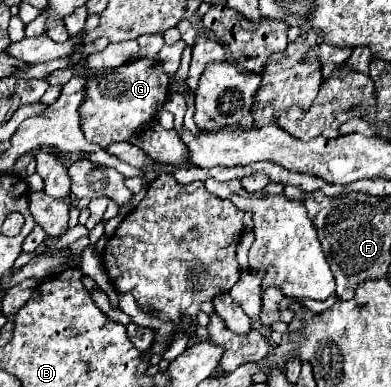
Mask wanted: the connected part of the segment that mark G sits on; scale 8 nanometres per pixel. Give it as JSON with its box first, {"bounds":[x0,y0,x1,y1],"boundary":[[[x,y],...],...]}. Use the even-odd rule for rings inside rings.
{"bounds":[79,58,171,150],"boundary":[[[137,58],[119,68],[99,70],[89,76],[87,98],[79,106],[81,130],[85,138],[103,150],[115,142],[129,140],[141,126],[153,122],[169,96],[171,78],[159,62]]]}

